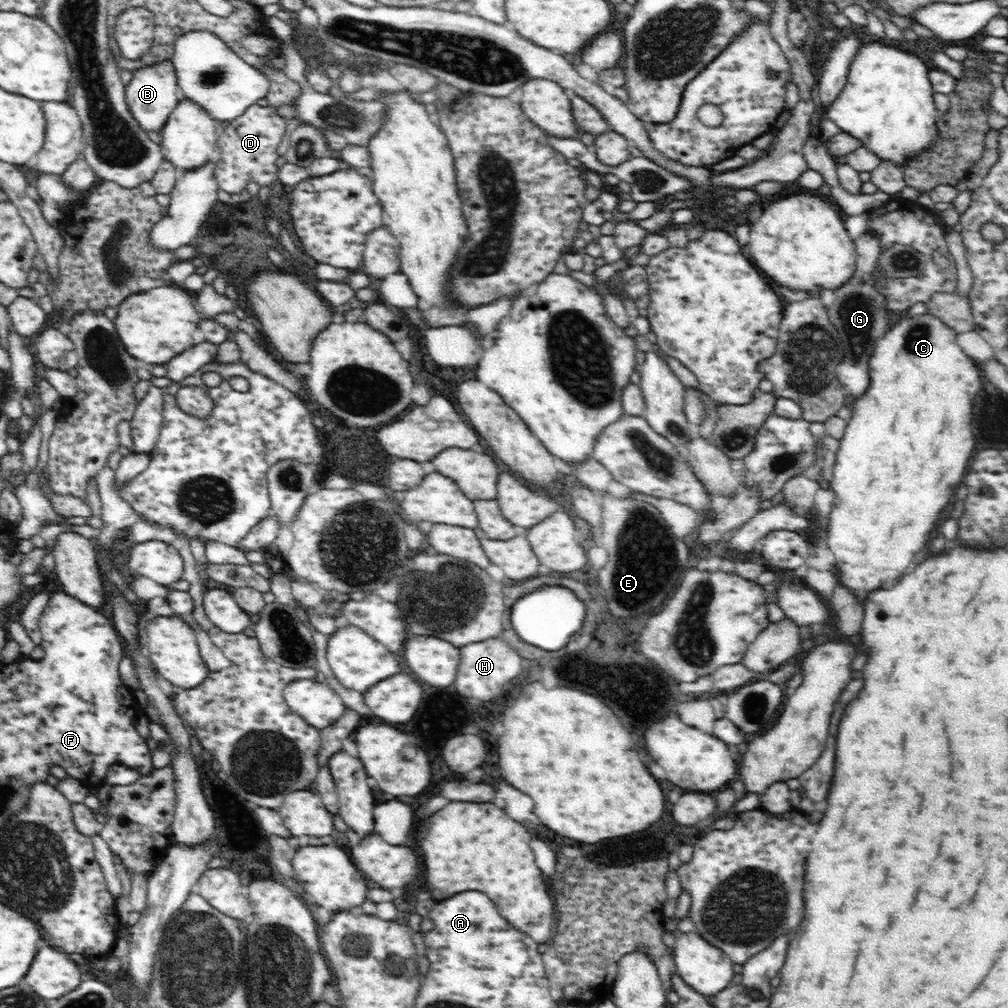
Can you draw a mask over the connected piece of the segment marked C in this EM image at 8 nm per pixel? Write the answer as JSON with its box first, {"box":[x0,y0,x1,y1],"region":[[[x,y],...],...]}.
{"box":[826,314,982,604],"region":[[[924,314],[916,318],[904,318],[900,320],[890,332],[886,331],[884,336],[876,343],[872,356],[868,362],[868,375],[871,384],[864,394],[860,394],[854,401],[854,412],[846,420],[844,436],[839,440],[839,448],[835,454],[835,463],[832,469],[832,480],[828,482],[829,488],[833,492],[832,511],[828,514],[828,524],[826,524],[826,546],[834,554],[834,568],[838,575],[835,575],[839,585],[852,591],[852,595],[864,604],[869,592],[876,588],[882,588],[886,582],[890,585],[890,580],[900,576],[902,568],[910,566],[912,558],[918,554],[918,550],[924,548],[924,542],[928,540],[928,534],[932,532],[934,524],[938,522],[942,510],[948,506],[950,496],[954,494],[956,484],[963,480],[967,469],[970,467],[970,458],[974,452],[974,434],[972,434],[972,400],[976,398],[978,388],[982,388],[982,374],[974,360],[970,360],[960,346],[956,344],[956,336],[951,327],[948,327],[941,319],[934,315]]]}

